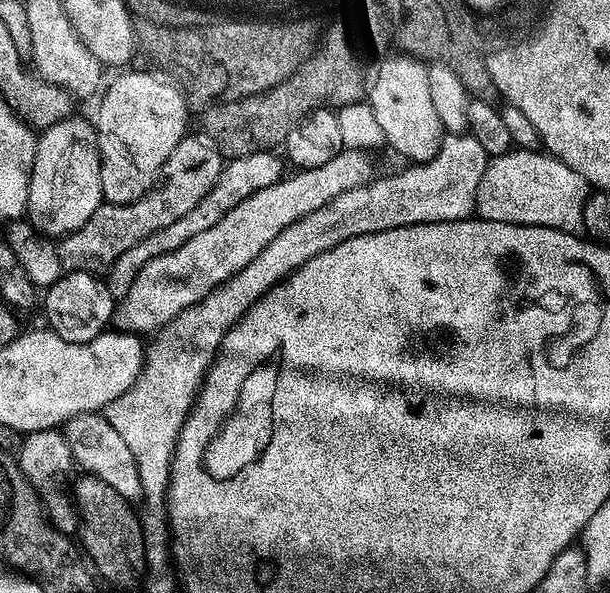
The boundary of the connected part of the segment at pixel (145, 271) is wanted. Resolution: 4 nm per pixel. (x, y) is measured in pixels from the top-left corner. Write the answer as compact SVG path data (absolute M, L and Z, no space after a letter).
M345 148L327 164L309 170L297 169L292 172L296 174L289 178L288 175L281 177L280 181L270 184L270 188L262 188L242 200L242 204L234 204L234 208L230 208L222 220L214 224L214 228L206 228L206 232L190 236L182 248L154 256L154 260L147 262L138 276L134 276L126 296L113 305L111 325L121 334L137 336L151 335L161 330L166 323L174 320L174 316L178 316L178 312L190 308L246 264L250 264L254 256L258 256L258 252L262 252L262 248L274 236L278 236L282 228L322 208L322 204L342 191L358 188L369 181L374 171L368 158L365 151Z

